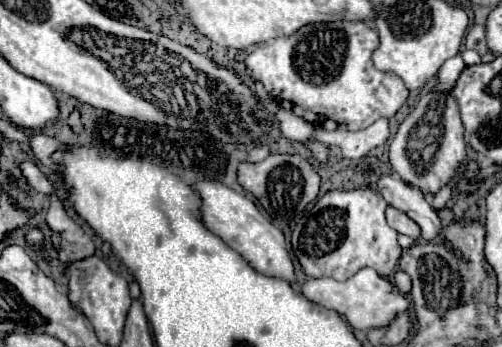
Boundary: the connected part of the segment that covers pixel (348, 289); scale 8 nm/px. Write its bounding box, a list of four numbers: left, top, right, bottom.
[301,267,409,329]

